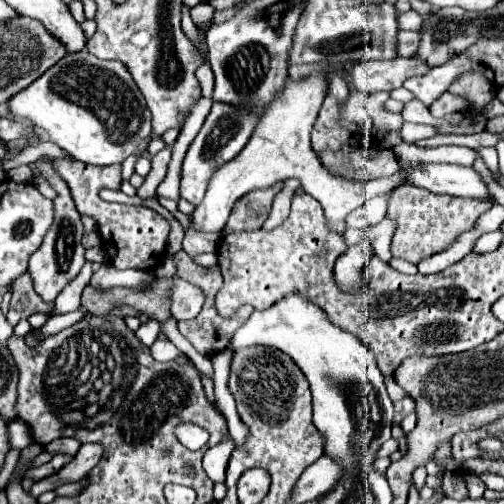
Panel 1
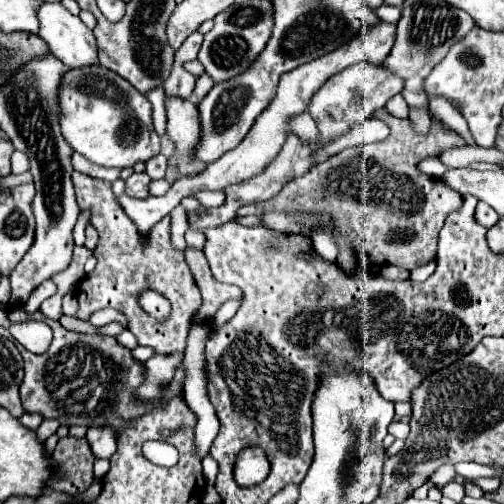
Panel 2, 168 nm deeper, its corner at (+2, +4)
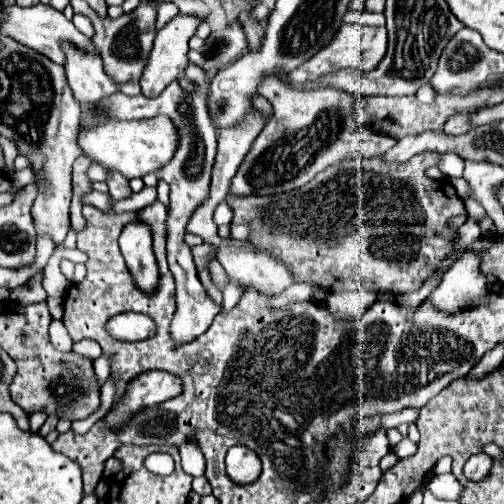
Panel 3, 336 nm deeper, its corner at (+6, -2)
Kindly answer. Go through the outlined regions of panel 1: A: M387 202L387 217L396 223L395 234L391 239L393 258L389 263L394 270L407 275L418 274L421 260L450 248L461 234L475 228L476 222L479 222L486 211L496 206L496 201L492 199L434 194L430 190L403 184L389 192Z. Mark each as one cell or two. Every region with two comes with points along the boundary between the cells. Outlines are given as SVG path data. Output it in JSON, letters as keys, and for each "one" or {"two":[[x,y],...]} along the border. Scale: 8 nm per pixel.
{"A":{"two":[[393,257],[402,257],[417,266]]}}

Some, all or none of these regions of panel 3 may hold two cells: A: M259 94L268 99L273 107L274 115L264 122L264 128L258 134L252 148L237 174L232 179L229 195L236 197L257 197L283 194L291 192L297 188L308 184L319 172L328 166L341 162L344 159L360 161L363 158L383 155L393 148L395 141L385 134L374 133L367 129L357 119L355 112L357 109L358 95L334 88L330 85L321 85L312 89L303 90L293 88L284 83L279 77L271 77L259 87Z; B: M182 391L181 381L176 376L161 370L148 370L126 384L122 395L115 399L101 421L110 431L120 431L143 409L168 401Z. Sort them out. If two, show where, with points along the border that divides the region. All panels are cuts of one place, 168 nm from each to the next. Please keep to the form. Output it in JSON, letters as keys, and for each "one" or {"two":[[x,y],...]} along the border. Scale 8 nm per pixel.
{"A":"one","B":"one"}

